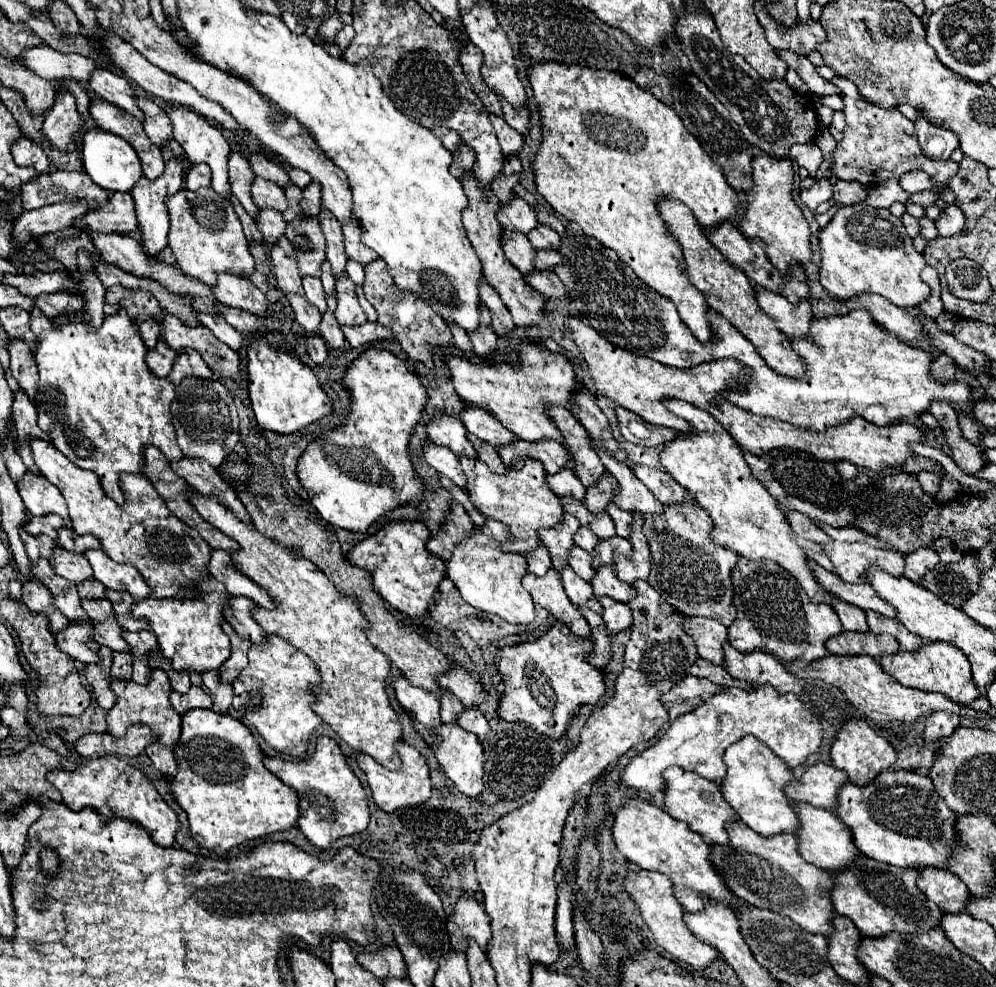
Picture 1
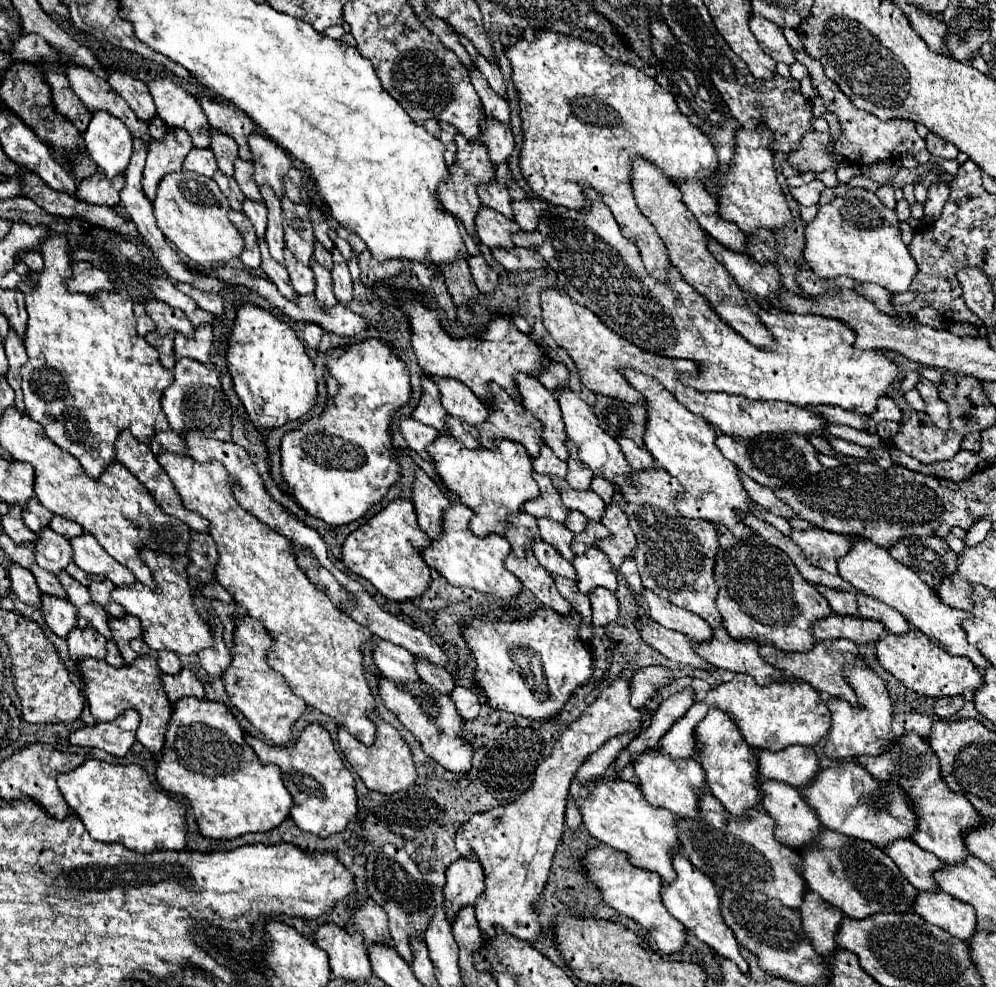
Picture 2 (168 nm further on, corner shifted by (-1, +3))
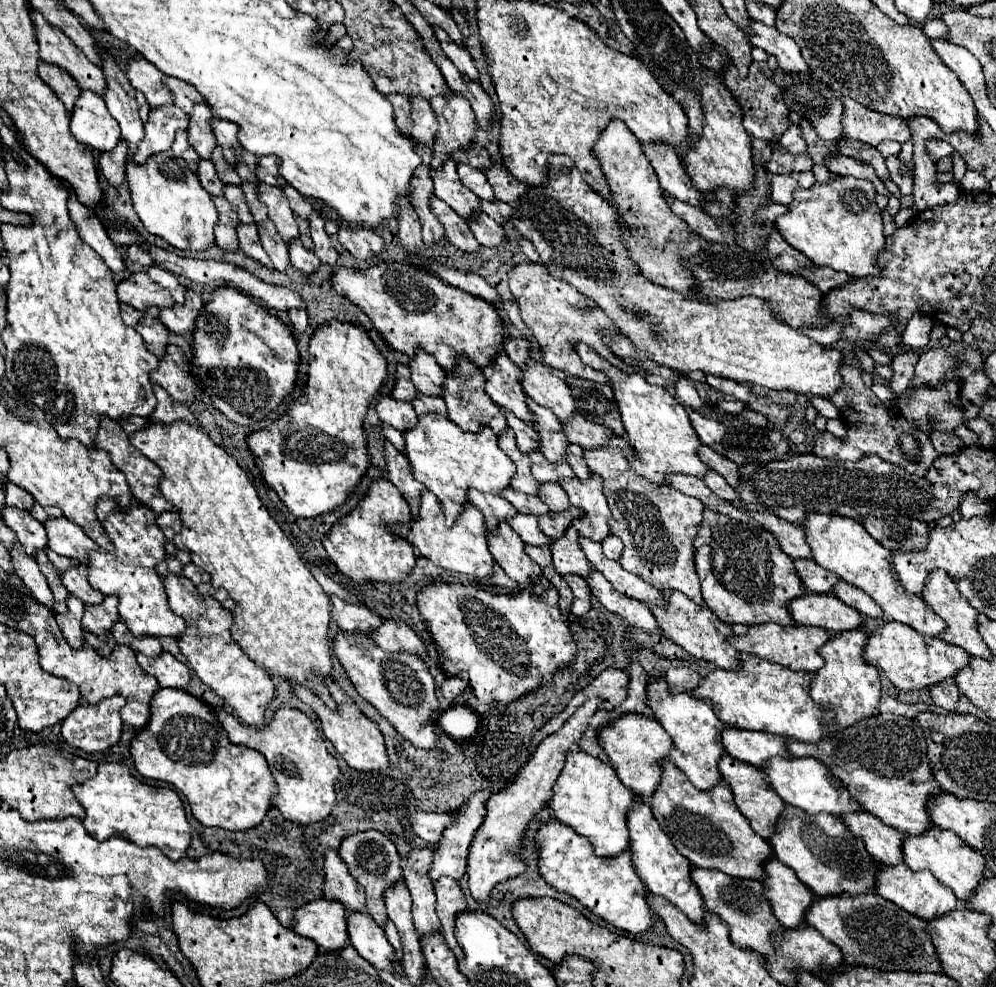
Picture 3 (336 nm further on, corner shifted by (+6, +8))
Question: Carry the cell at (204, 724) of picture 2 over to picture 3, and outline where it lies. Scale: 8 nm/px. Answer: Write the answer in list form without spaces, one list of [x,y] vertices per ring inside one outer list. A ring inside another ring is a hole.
[[[160,688],[150,702],[150,710],[152,716],[148,726],[134,736],[130,746],[136,770],[144,778],[168,782],[180,790],[186,796],[194,818],[202,826],[218,826],[226,830],[250,830],[258,826],[264,820],[264,814],[272,808],[272,798],[278,790],[278,786],[274,786],[274,776],[268,770],[266,758],[262,758],[262,754],[252,748],[232,744],[226,738],[214,710],[202,698],[196,698],[184,690]]]

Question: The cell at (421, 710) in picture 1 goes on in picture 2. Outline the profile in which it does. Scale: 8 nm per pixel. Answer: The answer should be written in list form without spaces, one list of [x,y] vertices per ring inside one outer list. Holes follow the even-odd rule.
[[[375,639],[371,647],[371,655],[373,655],[377,669],[387,679],[393,679],[395,683],[399,681],[405,685],[421,681],[415,671],[413,655],[405,651],[405,647],[399,647],[387,639]]]

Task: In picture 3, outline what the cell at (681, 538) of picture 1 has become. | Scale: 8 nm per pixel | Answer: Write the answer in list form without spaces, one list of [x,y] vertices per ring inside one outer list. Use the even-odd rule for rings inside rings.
[[[614,436],[602,450],[584,450],[588,468],[604,478],[604,496],[608,498],[612,520],[610,530],[624,544],[622,566],[644,578],[658,590],[680,590],[692,602],[704,604],[700,580],[694,570],[694,538],[702,524],[702,502],[668,486],[654,486],[638,476],[624,454],[624,438]]]

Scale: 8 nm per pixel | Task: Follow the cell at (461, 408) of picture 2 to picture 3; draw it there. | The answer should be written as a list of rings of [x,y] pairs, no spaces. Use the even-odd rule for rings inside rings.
[[[418,352],[410,360],[410,370],[412,370],[410,378],[412,378],[418,392],[430,394],[430,396],[434,396],[434,394],[442,396],[446,372],[438,366],[438,362],[434,362],[434,358],[430,358],[430,354]]]

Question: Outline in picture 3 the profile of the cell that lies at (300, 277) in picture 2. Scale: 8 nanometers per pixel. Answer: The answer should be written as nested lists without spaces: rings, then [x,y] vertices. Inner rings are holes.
[[[270,220],[262,222],[258,226],[258,234],[260,234],[264,250],[268,252],[268,256],[274,262],[274,268],[278,272],[284,272],[290,266],[290,256],[288,256],[288,246],[284,244],[284,240],[280,238],[280,234],[274,228],[274,222],[270,222]]]

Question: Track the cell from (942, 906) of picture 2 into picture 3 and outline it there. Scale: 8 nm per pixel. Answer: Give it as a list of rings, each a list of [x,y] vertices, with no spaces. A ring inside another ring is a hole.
[[[906,864],[890,866],[890,868],[882,866],[876,886],[878,886],[880,896],[884,896],[886,900],[898,904],[902,910],[906,910],[914,916],[920,916],[924,920],[934,920],[934,918],[942,916],[944,912],[952,912],[956,908],[956,898],[946,886],[942,886],[930,872],[926,872],[926,870],[914,872]]]

